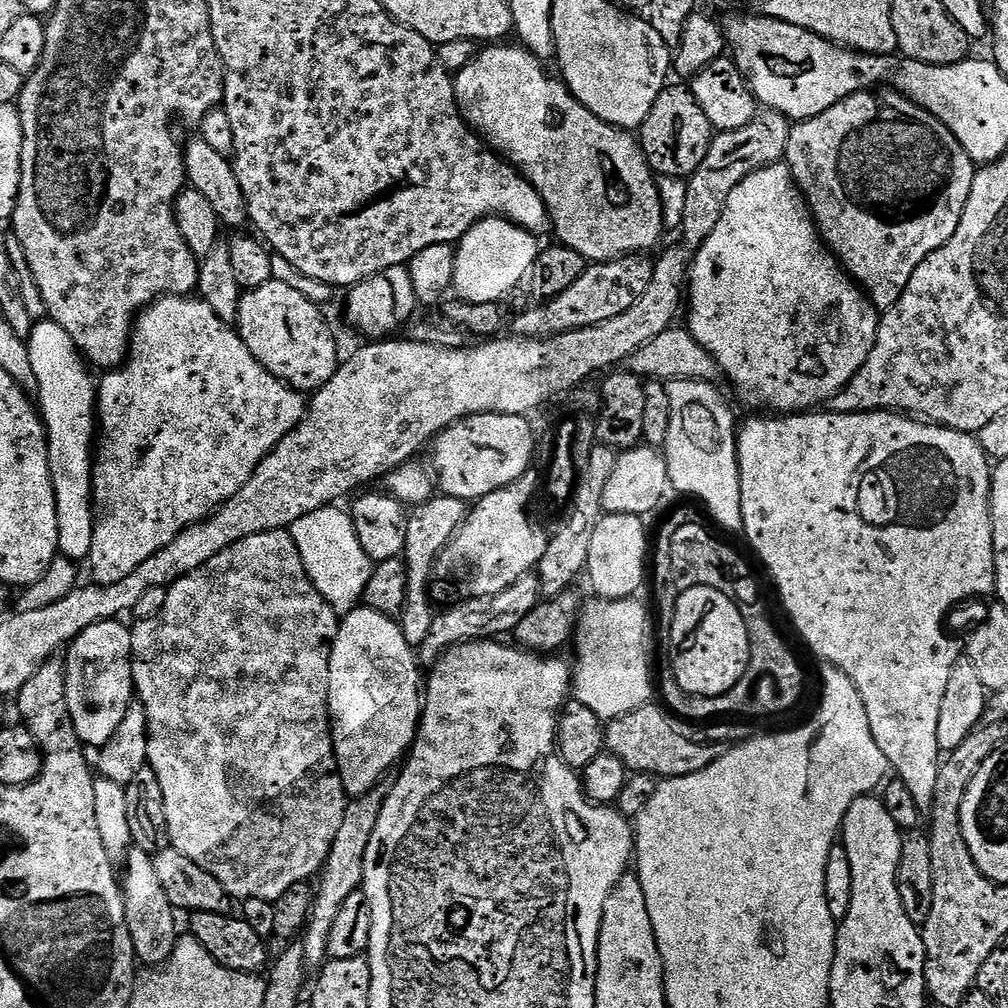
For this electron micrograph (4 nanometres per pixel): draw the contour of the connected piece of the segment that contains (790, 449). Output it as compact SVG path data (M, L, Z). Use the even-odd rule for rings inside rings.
M809 410L803 414L780 414L772 419L776 420L748 420L745 424L743 421L738 432L736 453L740 463L743 535L748 535L753 550L768 567L797 634L808 643L814 655L825 660L825 665L840 668L855 682L868 711L870 730L874 734L874 742L878 742L878 750L886 754L891 771L909 788L921 813L931 813L942 763L938 746L938 714L942 711L942 698L946 698L950 674L962 658L961 645L959 648L954 641L944 637L944 628L940 623L951 610L952 604L968 600L971 596L991 597L996 591L996 555L990 518L993 469L990 457L984 453L979 439L971 432L959 432L897 411Z

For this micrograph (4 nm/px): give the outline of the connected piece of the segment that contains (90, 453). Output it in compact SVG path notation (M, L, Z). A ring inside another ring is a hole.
M41 319L27 337L30 362L34 365L34 375L38 378L38 411L48 433L48 457L52 471L52 485L58 506L58 546L59 555L68 560L83 562L92 556L94 526L97 513L92 498L92 465L94 463L94 441L98 436L98 384L88 371L89 365L75 342L52 320Z

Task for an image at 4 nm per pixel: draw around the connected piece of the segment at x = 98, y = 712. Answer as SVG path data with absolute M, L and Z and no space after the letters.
M119 619L98 622L78 634L67 649L66 694L70 718L81 738L92 736L93 749L100 749L118 730L126 710L134 702L132 687L132 634Z

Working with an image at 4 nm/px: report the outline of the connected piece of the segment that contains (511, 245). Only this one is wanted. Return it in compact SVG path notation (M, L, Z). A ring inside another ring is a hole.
M488 216L479 220L457 241L453 295L461 301L481 305L505 299L529 275L540 253L539 239L511 220Z

